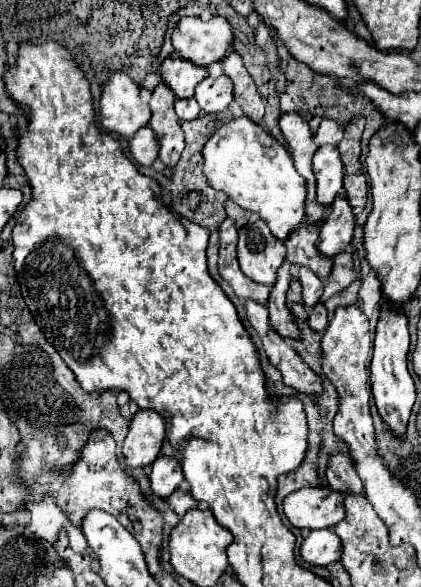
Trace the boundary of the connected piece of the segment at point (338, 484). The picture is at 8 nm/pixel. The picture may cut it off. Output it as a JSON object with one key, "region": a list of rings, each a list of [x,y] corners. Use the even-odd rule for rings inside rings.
{"region":[[[333,455],[327,467],[327,481],[339,493],[365,495],[365,487],[355,471],[353,461],[347,455]]]}

